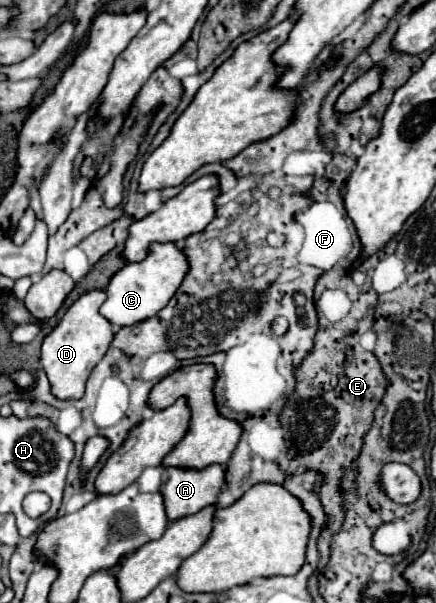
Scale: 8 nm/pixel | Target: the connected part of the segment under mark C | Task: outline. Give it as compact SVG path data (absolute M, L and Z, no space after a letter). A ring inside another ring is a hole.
M151 244L147 250L147 258L135 264L125 264L111 276L109 284L105 286L107 298L101 304L99 314L103 314L103 318L107 318L117 328L143 322L155 316L171 300L171 296L181 286L185 274L187 258L179 248L175 248L175 244Z

